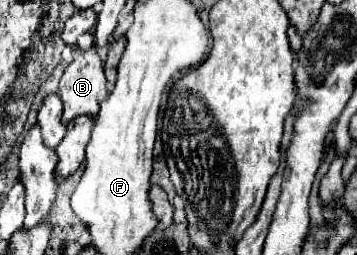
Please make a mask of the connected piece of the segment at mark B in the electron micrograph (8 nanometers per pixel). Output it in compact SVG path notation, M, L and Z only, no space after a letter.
M96 48L74 50L74 60L66 66L60 80L60 96L64 102L62 122L68 124L76 116L96 116L98 106L108 98L104 64Z

